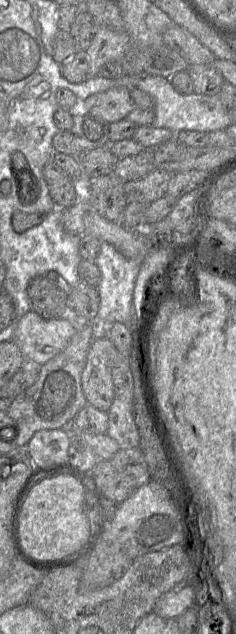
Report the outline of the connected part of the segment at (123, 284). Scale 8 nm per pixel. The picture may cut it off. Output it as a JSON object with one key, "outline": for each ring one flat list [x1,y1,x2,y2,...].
{"outline":[[102,241,101,250,95,260,101,274,97,291,100,297,100,305,97,319,104,323,123,323,129,326,131,331,134,328,133,322,133,291,136,277,139,273,141,263,144,258,127,258,122,255,114,246]]}

